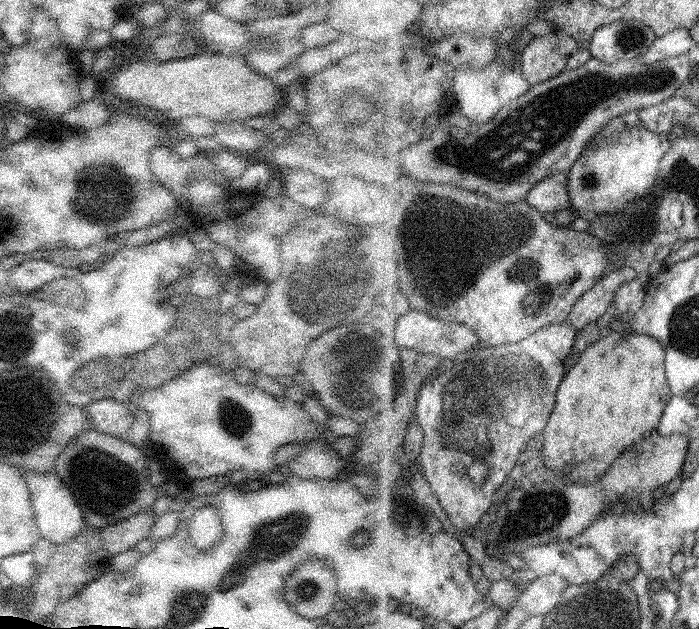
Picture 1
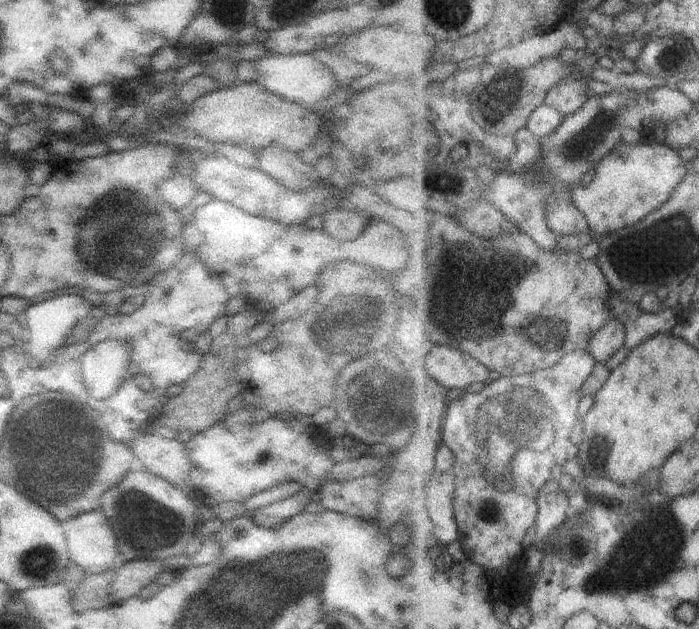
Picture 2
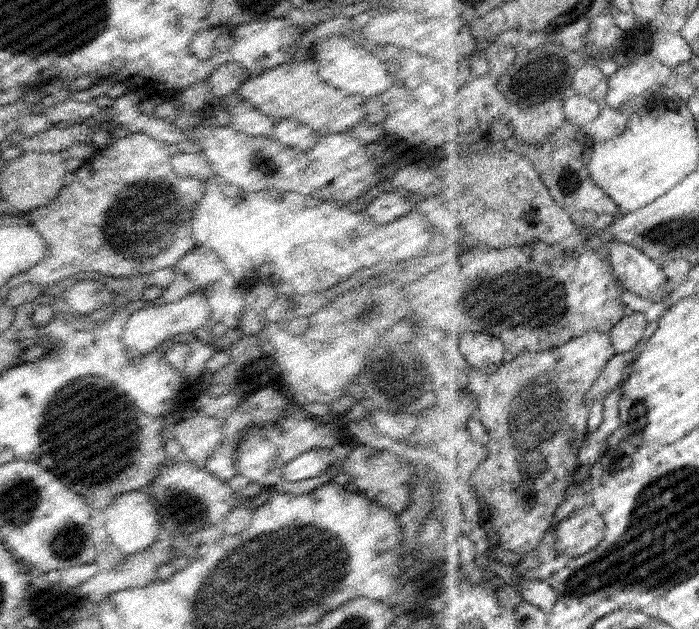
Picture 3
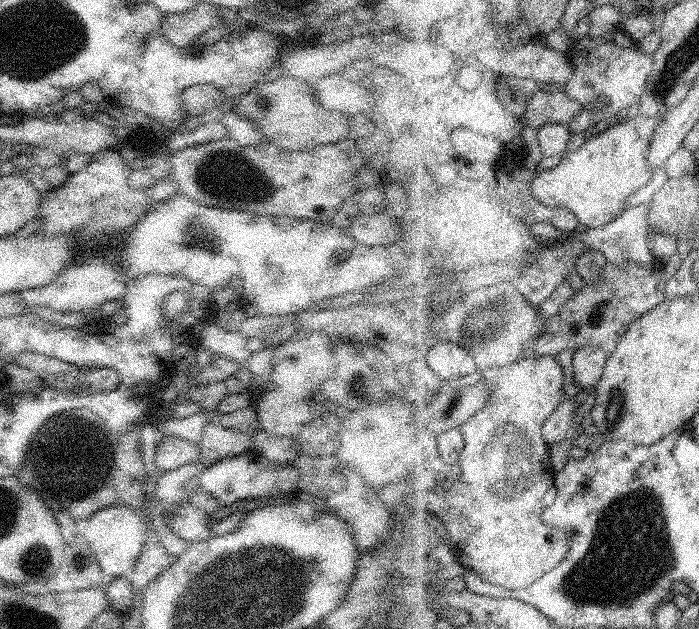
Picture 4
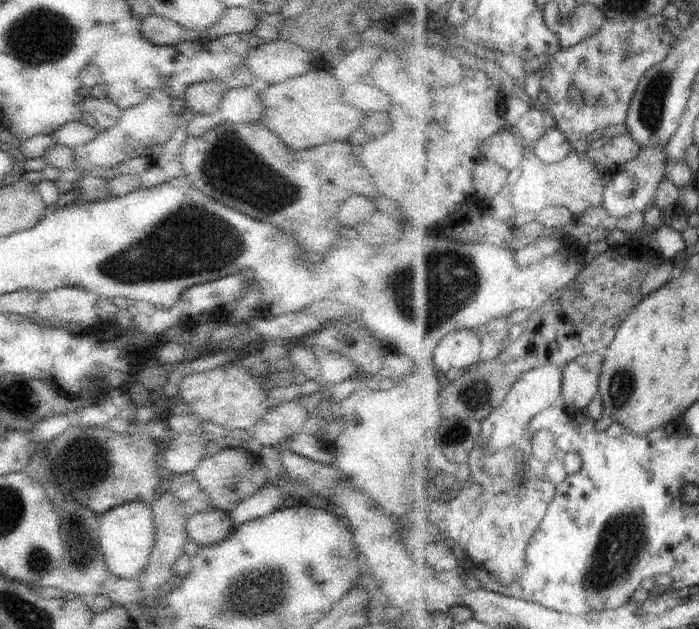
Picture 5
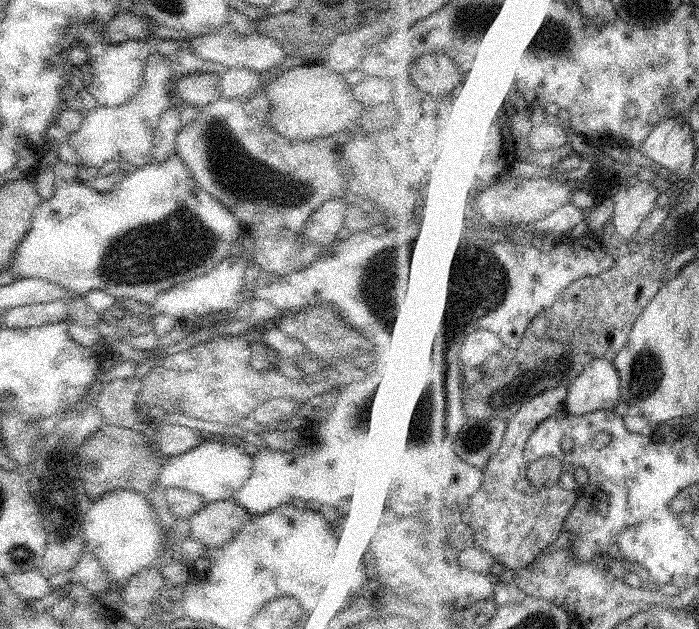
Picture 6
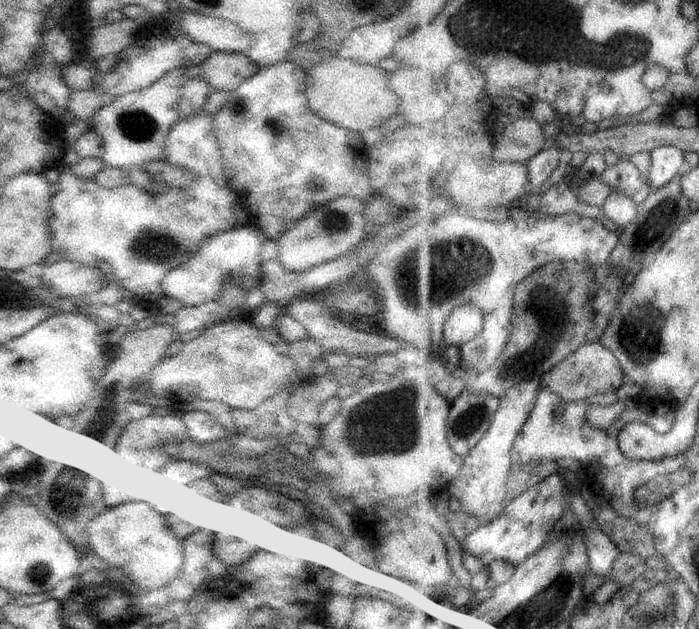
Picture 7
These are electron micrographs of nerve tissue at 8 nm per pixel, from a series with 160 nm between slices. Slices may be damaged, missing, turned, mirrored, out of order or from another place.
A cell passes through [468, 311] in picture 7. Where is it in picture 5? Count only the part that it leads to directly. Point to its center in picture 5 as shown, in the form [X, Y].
[460, 351]

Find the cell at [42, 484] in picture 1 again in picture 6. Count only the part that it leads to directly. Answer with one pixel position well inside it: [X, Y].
[122, 532]

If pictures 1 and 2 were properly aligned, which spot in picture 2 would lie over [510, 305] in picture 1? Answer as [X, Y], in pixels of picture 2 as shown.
[540, 334]

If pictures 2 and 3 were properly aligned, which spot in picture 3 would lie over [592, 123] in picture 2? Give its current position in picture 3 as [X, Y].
[624, 105]

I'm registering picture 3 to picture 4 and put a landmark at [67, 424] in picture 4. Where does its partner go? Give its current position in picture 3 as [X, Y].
[99, 405]

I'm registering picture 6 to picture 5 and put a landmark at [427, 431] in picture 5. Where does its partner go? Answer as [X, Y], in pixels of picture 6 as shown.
[445, 437]

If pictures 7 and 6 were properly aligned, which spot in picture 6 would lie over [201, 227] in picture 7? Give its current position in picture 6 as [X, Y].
[187, 236]

